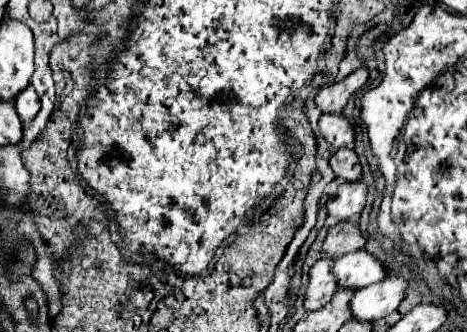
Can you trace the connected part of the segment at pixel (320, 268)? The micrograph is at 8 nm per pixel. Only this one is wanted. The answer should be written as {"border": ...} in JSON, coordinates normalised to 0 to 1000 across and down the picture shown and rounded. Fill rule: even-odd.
{"border":[[[687,777],[666,801],[662,855],[649,904],[653,940],[687,934],[713,898],[722,873],[722,849],[713,849],[713,825],[704,825],[709,801],[713,801],[709,777]]]}

